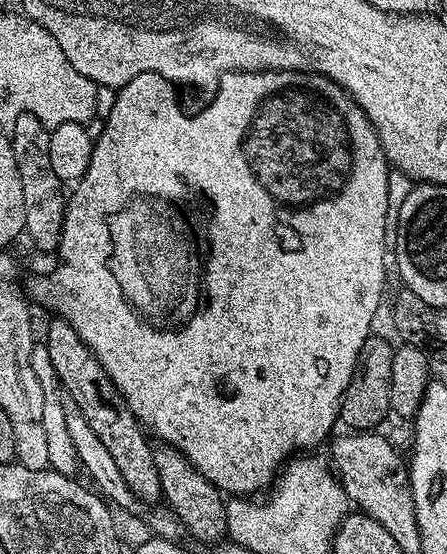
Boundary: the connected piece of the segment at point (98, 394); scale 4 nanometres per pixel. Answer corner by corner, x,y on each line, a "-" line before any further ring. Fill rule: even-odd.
55,318
55,321
47,328
45,343
49,350
49,359
56,372
56,378
66,395
81,408
91,430
101,438
101,443
109,450
110,457
114,459
115,465
121,470
121,475
128,483
129,489
142,502
163,500
163,487
161,478
157,476
157,466
153,466
153,454
155,448
149,439
139,419
129,410
121,390
113,386
109,374
97,362
93,350
81,342
77,330
69,326
69,322
62,318

